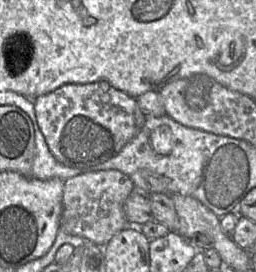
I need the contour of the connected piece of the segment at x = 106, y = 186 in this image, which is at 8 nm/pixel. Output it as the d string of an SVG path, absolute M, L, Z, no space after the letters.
M100 170L83 173L64 181L60 228L70 235L84 238L88 243L105 246L110 239L127 226L124 203L135 190L131 178L119 170Z

